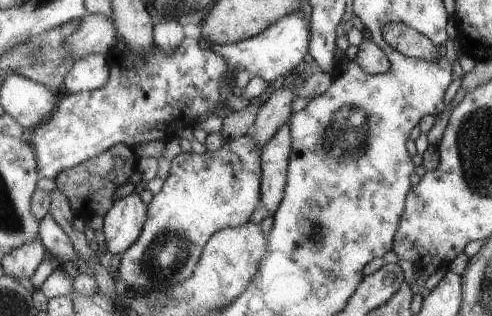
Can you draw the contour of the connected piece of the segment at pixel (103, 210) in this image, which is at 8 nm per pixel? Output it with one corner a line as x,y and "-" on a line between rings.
117,144
92,161
85,161
61,171
54,179
55,187
64,189
77,216
85,216
87,220
95,214
104,217
114,206
113,193
115,193
115,189
128,183
129,177
133,175
134,171
137,171
137,167
138,158
133,149
125,144

